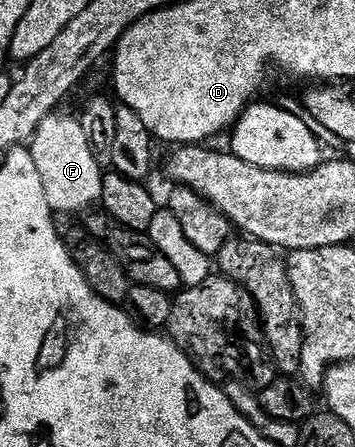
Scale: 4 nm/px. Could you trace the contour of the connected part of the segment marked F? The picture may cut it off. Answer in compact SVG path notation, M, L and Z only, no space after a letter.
M55 112L42 121L30 139L28 149L32 160L36 160L36 172L40 172L40 180L44 184L44 196L48 196L48 204L55 215L81 215L93 207L90 206L93 202L95 205L102 201L104 167L93 155L89 136L81 121L75 115L73 118L70 114L62 113Z

